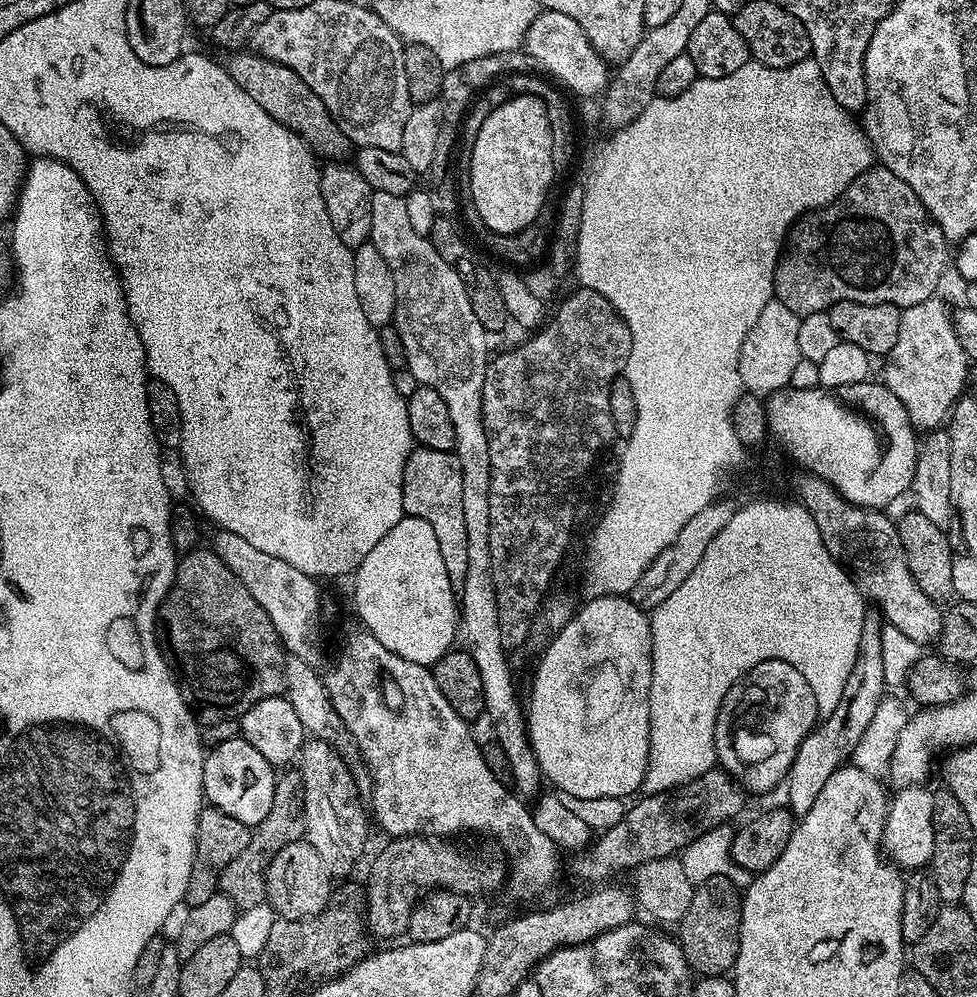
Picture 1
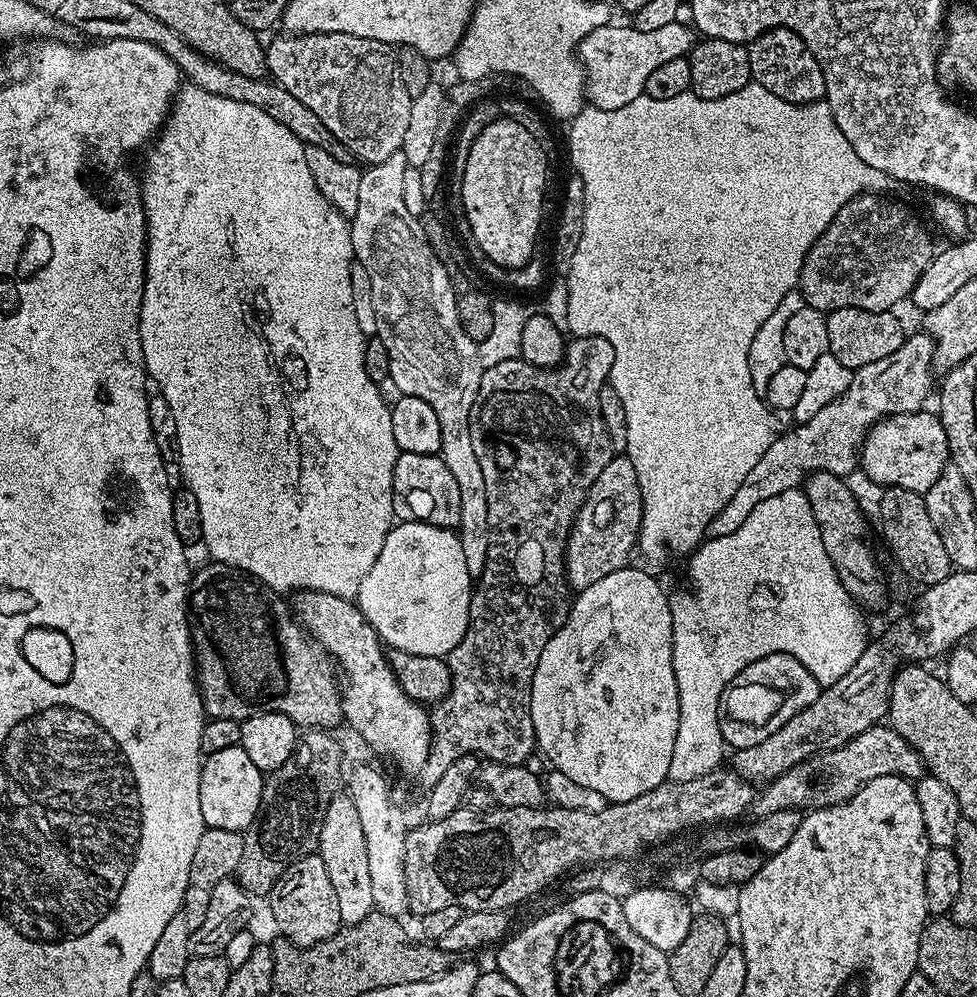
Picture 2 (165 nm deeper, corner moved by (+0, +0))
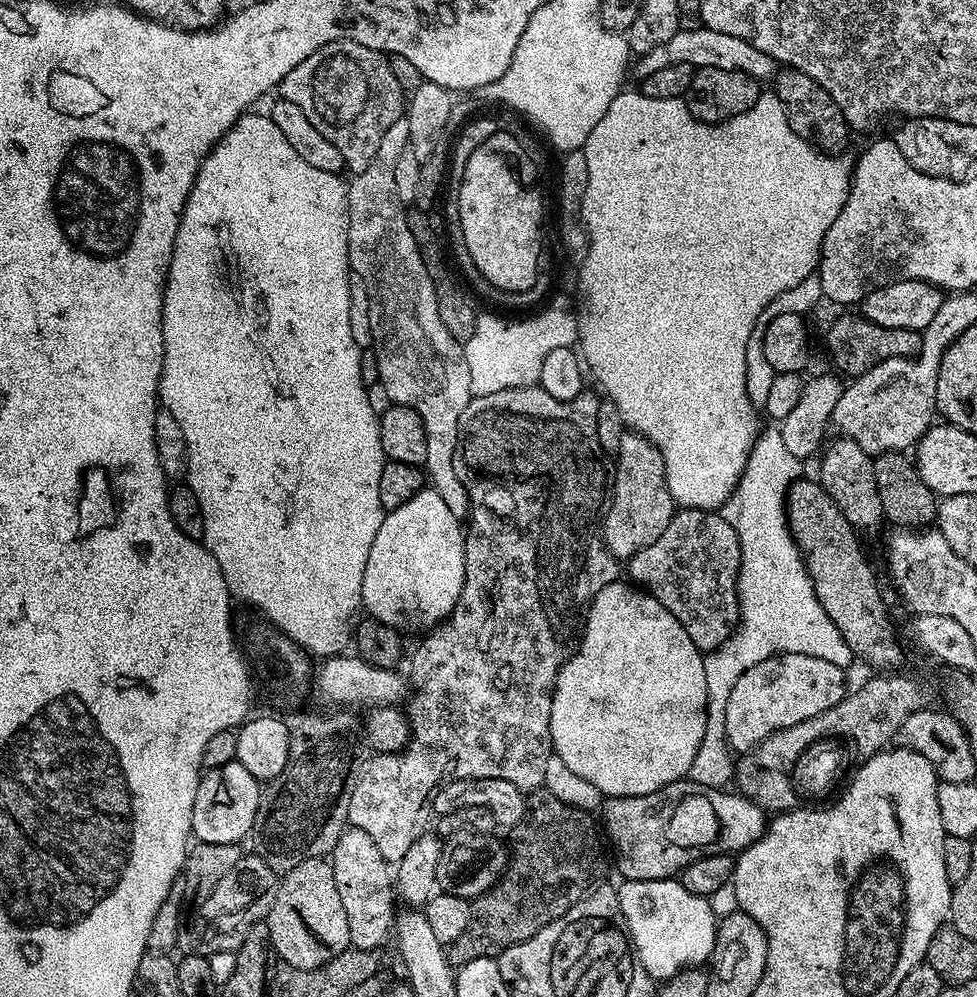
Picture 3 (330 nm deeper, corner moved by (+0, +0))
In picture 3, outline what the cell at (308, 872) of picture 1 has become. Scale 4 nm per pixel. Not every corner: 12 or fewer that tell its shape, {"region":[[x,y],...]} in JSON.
{"region":[[331,859],[283,873],[266,923],[314,970],[350,947]]}

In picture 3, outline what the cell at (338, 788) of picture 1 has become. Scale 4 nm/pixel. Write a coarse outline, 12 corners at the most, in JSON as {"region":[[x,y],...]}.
{"region":[[366,830],[330,853],[350,945],[367,952],[394,928],[394,876]]}

